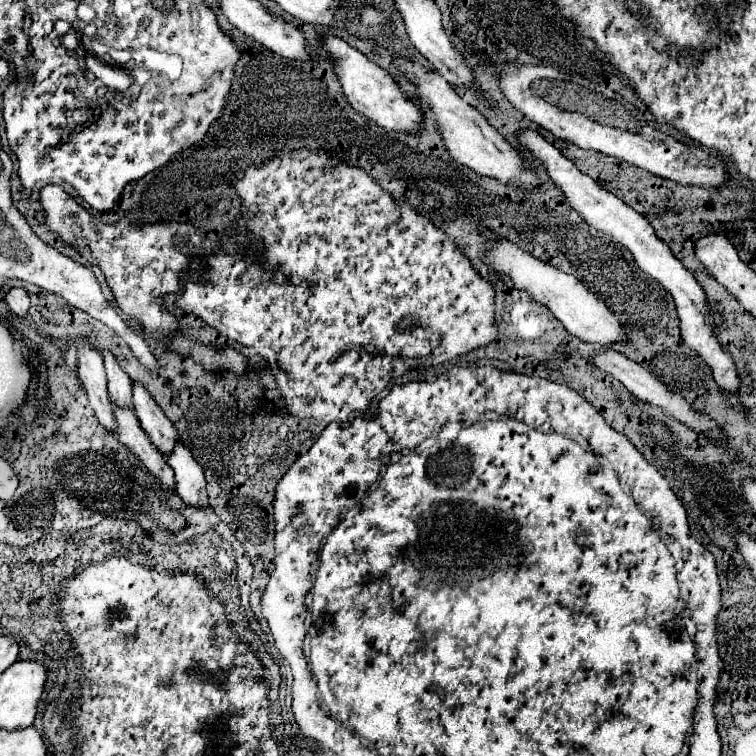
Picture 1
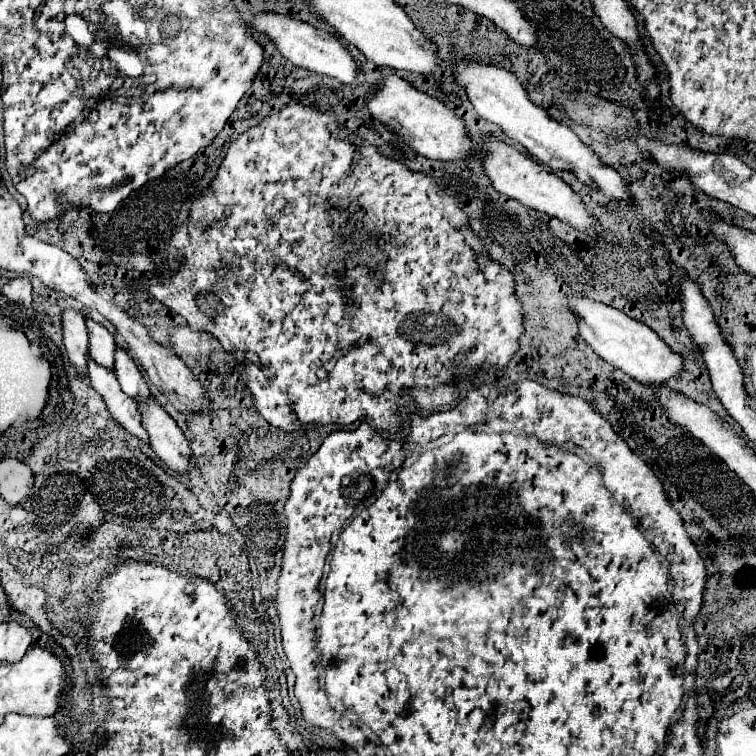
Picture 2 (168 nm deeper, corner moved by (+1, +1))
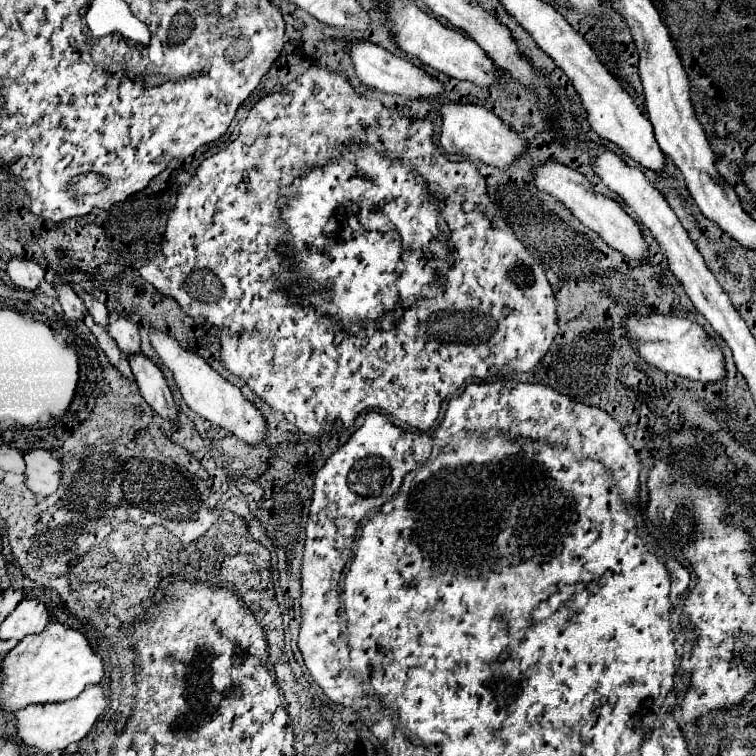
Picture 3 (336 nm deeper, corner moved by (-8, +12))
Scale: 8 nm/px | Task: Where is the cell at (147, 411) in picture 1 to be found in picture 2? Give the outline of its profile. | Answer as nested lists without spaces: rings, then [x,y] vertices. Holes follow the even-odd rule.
[[[116,347],[116,353],[114,353],[114,373],[116,373],[118,381],[120,381],[122,391],[126,395],[130,395],[132,399],[142,401],[142,399],[146,399],[150,395],[148,385],[142,379],[136,363],[132,361],[132,357],[122,347]]]

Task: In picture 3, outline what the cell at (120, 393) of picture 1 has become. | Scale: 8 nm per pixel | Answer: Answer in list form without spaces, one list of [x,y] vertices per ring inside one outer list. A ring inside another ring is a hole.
[[[75,286],[75,292],[83,298],[83,302],[85,302],[85,306],[87,306],[87,312],[93,316],[95,324],[99,324],[99,326],[107,328],[107,322],[109,322],[109,312],[107,312],[105,304],[97,302],[95,298],[91,298],[91,296],[89,296],[89,294],[81,288],[81,286]]]

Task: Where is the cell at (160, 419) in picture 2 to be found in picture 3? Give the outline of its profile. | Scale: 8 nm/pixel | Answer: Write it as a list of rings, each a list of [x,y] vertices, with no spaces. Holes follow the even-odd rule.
[[[137,354],[133,358],[129,358],[131,370],[135,374],[135,378],[139,380],[139,392],[143,396],[143,400],[165,420],[169,422],[177,422],[179,418],[179,410],[175,406],[175,400],[171,396],[171,390],[163,378],[163,372],[143,354]]]

